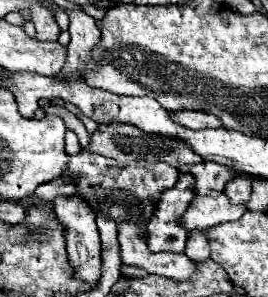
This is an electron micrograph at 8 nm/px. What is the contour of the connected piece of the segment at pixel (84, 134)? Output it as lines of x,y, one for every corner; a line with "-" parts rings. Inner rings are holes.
46,106
43,109
45,113
59,115
59,117
65,121
67,129
71,129
71,131
73,131
73,133
79,137
79,143
81,143
81,147
85,149
85,145
87,145
87,141
89,141
89,131
85,129
85,125
79,121
79,117
77,117
77,115
73,115
73,113
71,113
71,111
65,107

